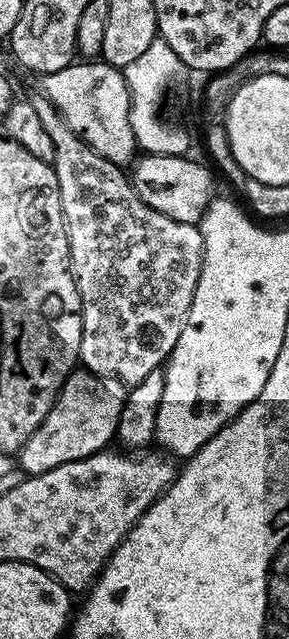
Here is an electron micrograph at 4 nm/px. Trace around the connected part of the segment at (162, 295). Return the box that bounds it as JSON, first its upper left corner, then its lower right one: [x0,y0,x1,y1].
[29,90,203,386]

